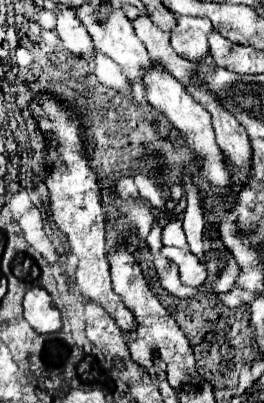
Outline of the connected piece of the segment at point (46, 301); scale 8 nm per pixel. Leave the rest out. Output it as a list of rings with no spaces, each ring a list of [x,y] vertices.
[[[38,286],[30,288],[24,296],[24,318],[38,334],[52,334],[62,328],[58,308],[50,294]]]

